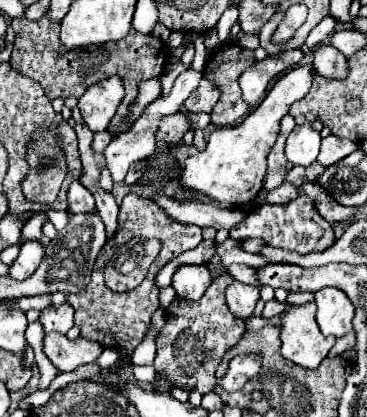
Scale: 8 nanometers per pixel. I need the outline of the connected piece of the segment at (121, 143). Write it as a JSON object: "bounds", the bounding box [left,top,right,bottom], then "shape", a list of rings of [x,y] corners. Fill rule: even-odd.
{"bounds":[105,69,201,183],"shape":[[[187,69],[185,73],[181,73],[177,79],[175,79],[175,85],[171,89],[171,93],[167,97],[159,97],[155,99],[149,109],[137,119],[137,125],[133,125],[133,129],[129,129],[127,133],[121,133],[117,137],[113,137],[113,141],[109,143],[109,147],[105,149],[105,161],[107,161],[107,169],[111,171],[111,177],[115,183],[121,183],[127,175],[127,169],[135,163],[135,161],[141,161],[143,155],[149,157],[153,151],[155,151],[155,129],[157,129],[157,121],[163,117],[163,115],[171,115],[171,113],[177,113],[183,105],[183,101],[191,95],[193,89],[197,89],[199,81],[201,81],[201,73],[193,71],[193,69]]]}

